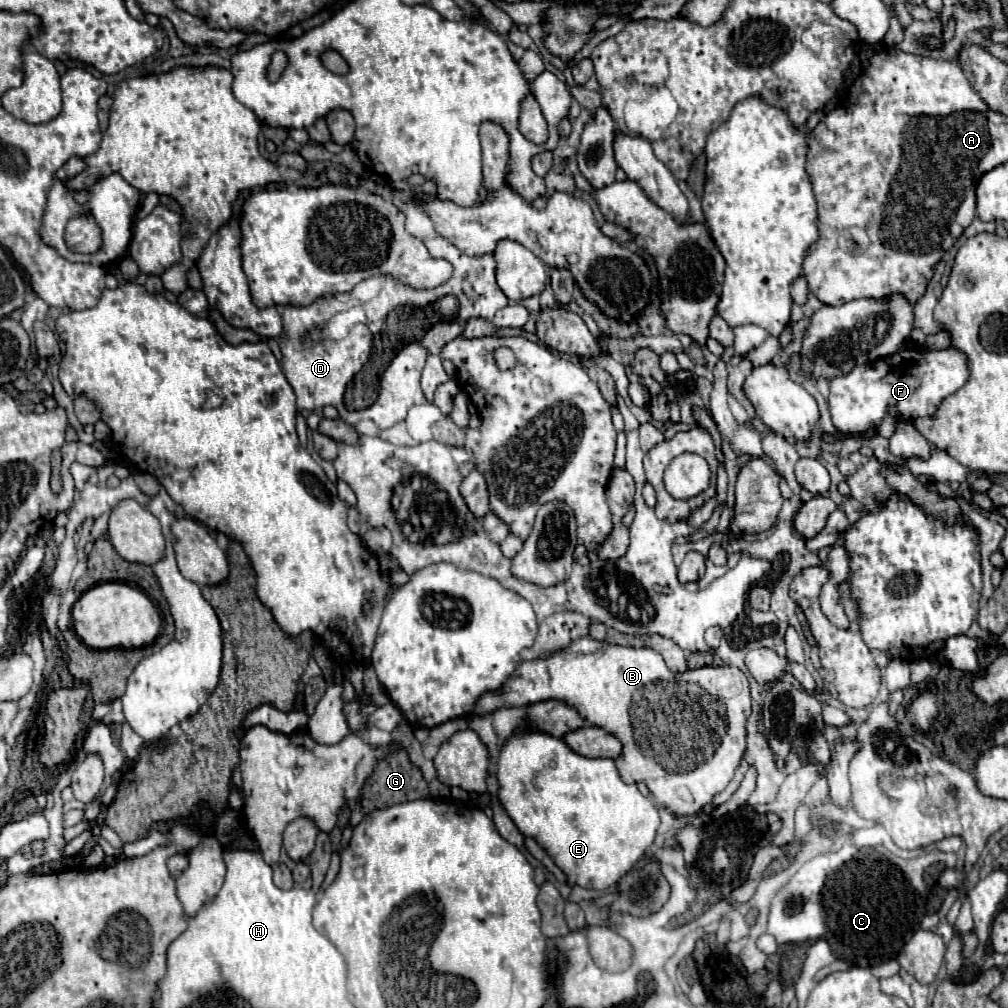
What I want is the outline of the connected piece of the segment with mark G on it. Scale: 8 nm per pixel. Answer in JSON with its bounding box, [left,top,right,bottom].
[361,750,429,814]

